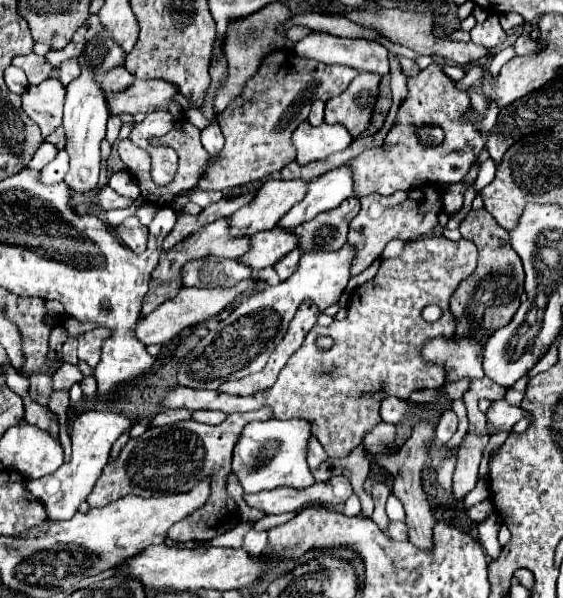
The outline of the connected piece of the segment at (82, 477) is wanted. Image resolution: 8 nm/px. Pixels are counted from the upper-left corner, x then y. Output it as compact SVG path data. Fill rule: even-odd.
M85 412L85 416L77 416L75 424L73 424L73 456L71 462L63 464L57 472L53 472L51 476L45 476L41 480L27 480L27 490L45 502L45 506L49 510L57 510L57 518L49 516L47 520L67 520L71 518L71 514L77 512L79 504L85 502L87 494L93 490L95 480L101 476L103 466L107 464L109 452L113 442L119 438L119 434L127 432L131 428L131 418L125 418L121 412Z

